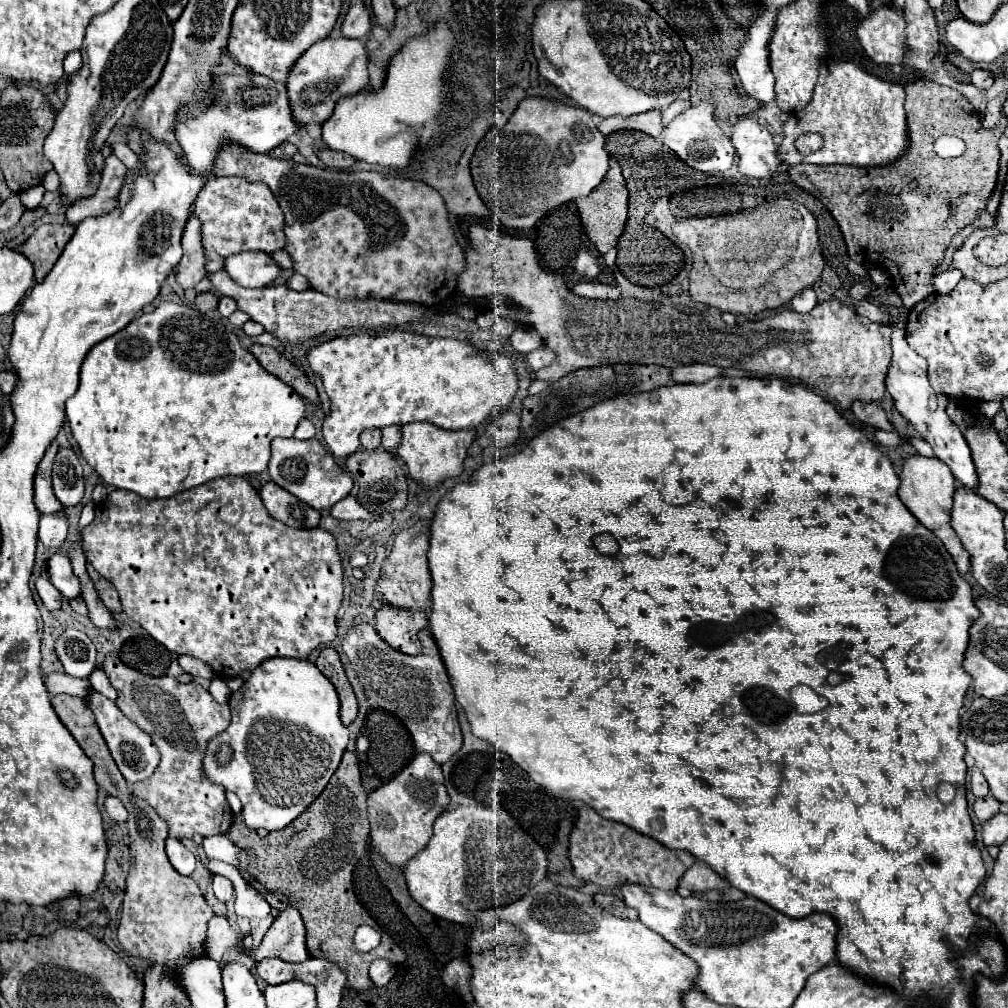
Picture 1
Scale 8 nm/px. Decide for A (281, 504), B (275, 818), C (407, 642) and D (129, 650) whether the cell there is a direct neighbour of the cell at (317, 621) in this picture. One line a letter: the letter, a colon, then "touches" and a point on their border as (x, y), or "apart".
A: touches (276, 518)
B: touches (278, 657)
C: apart
D: touches (158, 642)

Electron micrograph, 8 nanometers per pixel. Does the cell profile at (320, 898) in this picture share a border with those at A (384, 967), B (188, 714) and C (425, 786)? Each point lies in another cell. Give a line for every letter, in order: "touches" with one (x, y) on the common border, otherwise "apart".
A: touches (387, 959)
B: touches (231, 824)
C: touches (367, 822)

